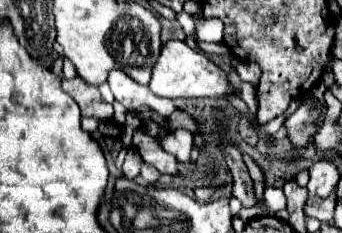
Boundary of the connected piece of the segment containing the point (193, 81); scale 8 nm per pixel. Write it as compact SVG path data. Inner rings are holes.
M170 40L162 46L162 54L154 66L150 90L164 98L230 98L238 96L238 88L228 80L228 72L214 64L206 54L192 50L186 42Z

